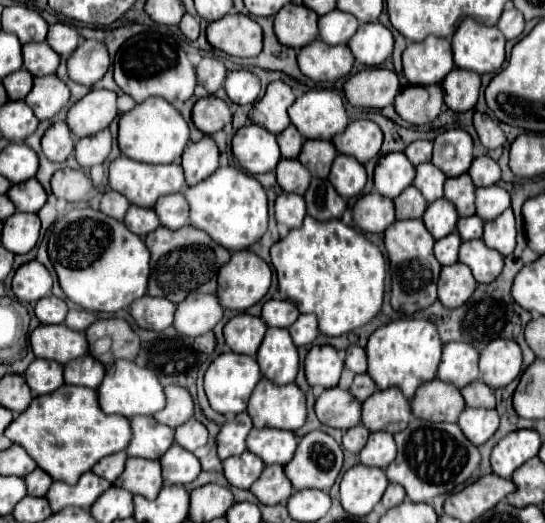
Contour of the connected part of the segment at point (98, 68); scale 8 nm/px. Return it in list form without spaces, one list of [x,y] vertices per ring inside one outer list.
[[[84,40],[68,58],[68,76],[78,84],[94,86],[98,80],[102,80],[108,66],[110,60],[104,42]]]

